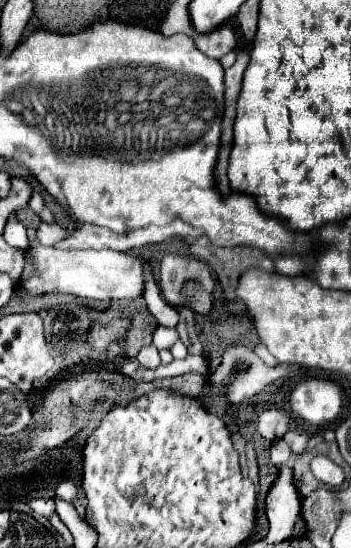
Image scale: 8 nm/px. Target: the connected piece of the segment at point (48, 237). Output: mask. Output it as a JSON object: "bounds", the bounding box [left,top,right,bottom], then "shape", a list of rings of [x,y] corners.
{"bounds":[27,222,69,250],"shape":[[[41,222],[39,228],[35,230],[35,236],[29,238],[29,244],[27,244],[27,250],[31,248],[37,248],[37,246],[53,246],[57,240],[61,240],[63,236],[67,236],[69,230],[63,230],[61,226],[57,224],[47,224],[47,222]]]}

